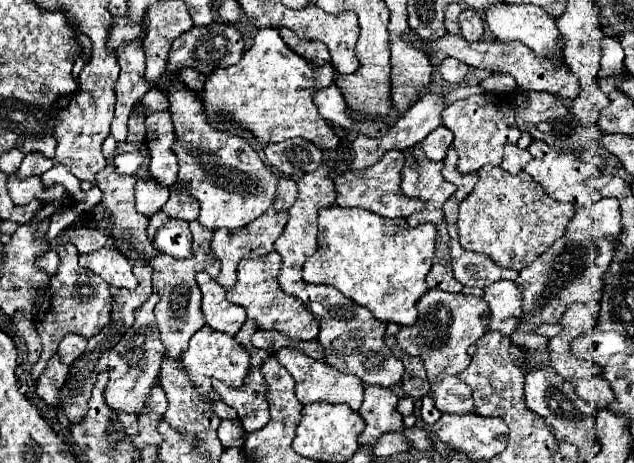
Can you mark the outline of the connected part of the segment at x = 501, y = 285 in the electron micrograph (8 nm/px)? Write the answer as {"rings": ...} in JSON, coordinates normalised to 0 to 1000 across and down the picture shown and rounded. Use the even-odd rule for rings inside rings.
{"rings":[[[785,605],[763,622],[760,639],[773,661],[773,708],[795,726],[811,721],[823,700],[823,622],[808,605]]]}

